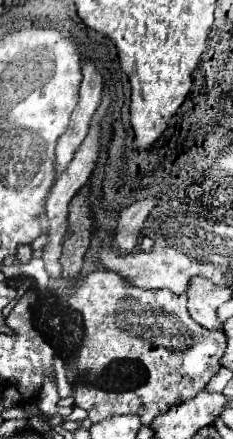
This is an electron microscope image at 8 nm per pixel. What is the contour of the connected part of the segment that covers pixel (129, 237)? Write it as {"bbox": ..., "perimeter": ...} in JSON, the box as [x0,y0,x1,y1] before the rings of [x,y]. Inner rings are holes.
{"bbox":[116,198,154,252],"perimeter":[[[146,198],[146,200],[138,200],[122,210],[120,220],[118,220],[118,234],[116,234],[116,246],[122,252],[134,250],[138,232],[144,224],[148,212],[152,210],[152,206],[154,206],[154,198]]]}

